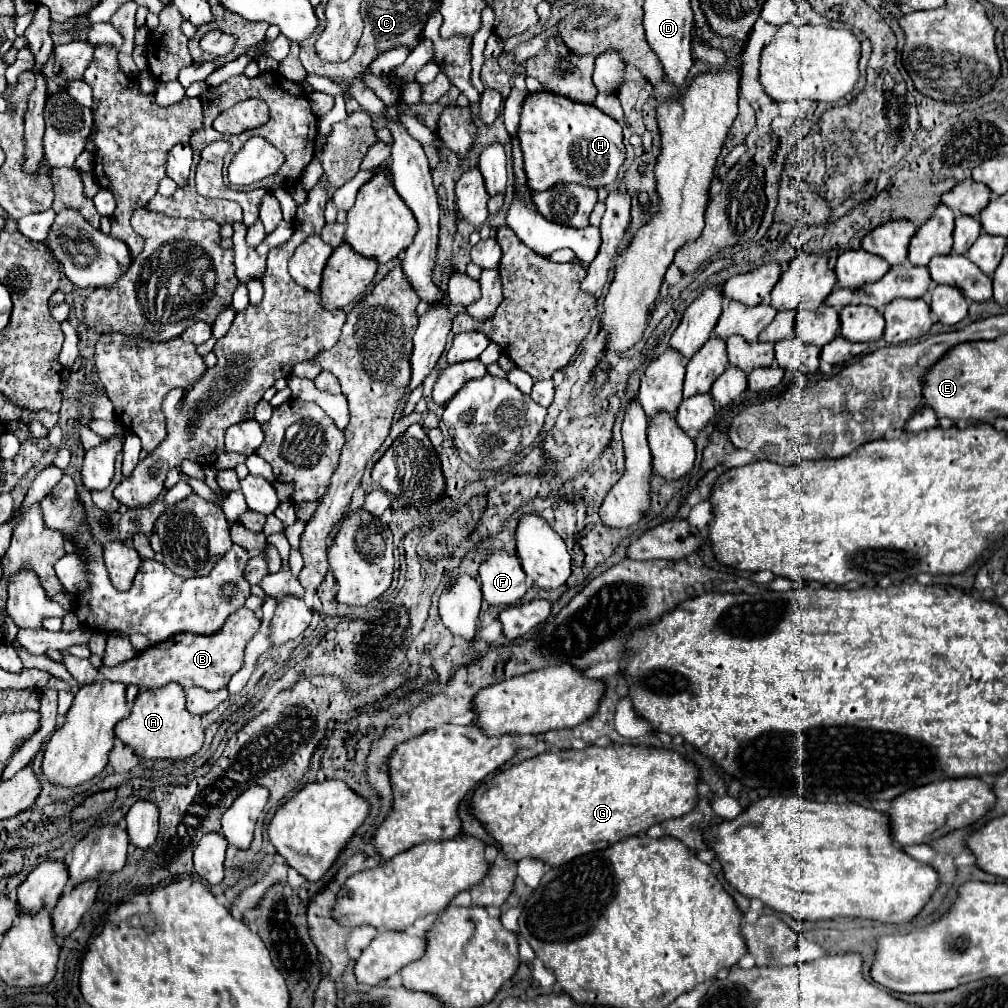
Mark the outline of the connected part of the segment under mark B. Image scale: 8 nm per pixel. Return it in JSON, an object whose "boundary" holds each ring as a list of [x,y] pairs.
{"boundary":[[[248,608],[232,614],[222,630],[210,636],[200,634],[176,634],[166,642],[152,644],[146,650],[138,652],[130,662],[122,662],[120,666],[100,666],[98,672],[106,680],[118,680],[124,684],[134,684],[140,690],[144,688],[162,688],[170,682],[180,684],[182,688],[204,688],[208,692],[216,692],[228,686],[228,680],[244,666],[244,650],[248,642],[260,628],[260,620]]]}

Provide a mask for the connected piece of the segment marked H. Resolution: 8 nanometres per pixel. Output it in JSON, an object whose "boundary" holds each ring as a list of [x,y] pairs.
{"boundary":[[[548,90],[526,96],[518,138],[530,190],[550,190],[556,184],[580,184],[598,190],[616,180],[626,160],[622,126],[614,118],[592,104],[572,102]]]}

